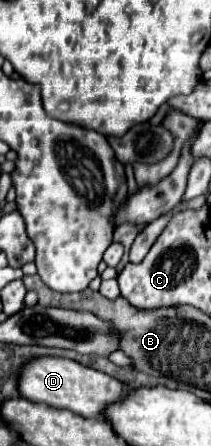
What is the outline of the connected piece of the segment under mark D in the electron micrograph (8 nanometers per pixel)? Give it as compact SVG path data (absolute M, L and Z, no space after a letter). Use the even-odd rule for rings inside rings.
M45 356L31 360L25 366L25 370L21 370L19 392L23 394L23 398L31 402L47 404L51 408L65 408L83 418L95 418L107 422L107 408L125 398L127 386L121 380L103 374L99 370L87 368L75 360Z

